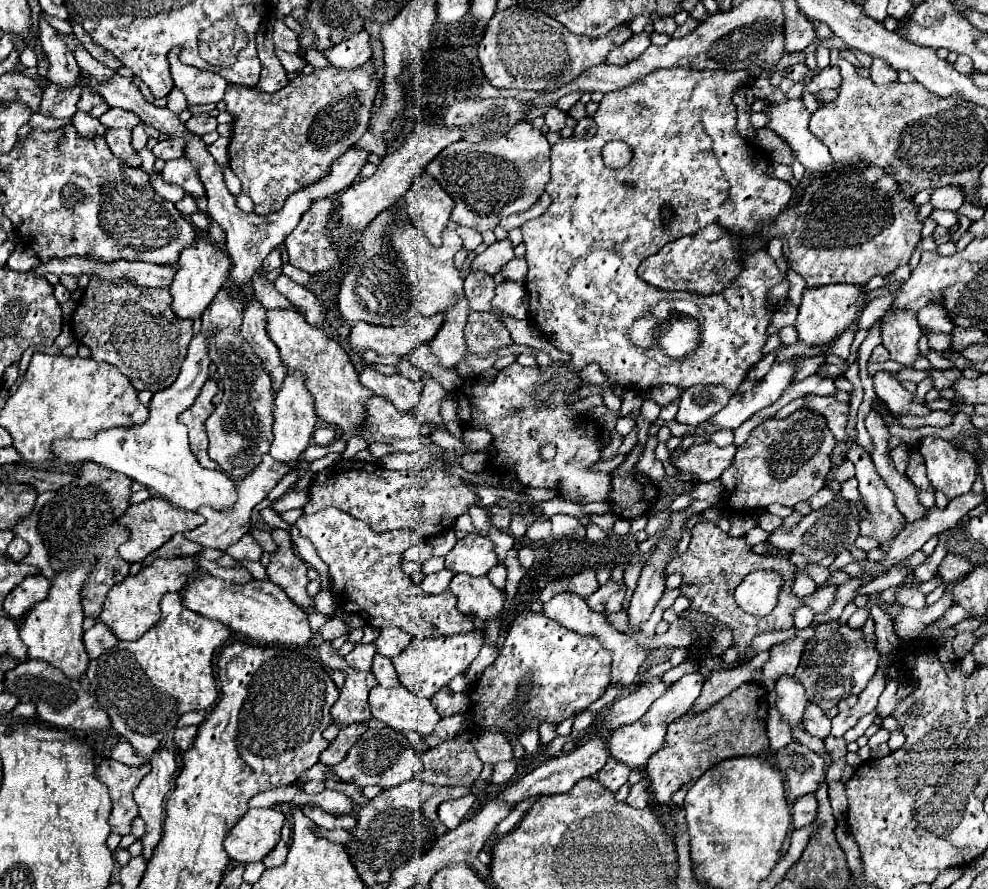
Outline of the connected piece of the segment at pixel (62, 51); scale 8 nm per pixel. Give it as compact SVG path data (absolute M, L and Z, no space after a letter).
M40 17L40 41L50 61L48 81L56 83L60 91L68 91L68 87L76 87L80 67L74 55L70 53L70 49L56 37L56 29L50 27L42 17Z

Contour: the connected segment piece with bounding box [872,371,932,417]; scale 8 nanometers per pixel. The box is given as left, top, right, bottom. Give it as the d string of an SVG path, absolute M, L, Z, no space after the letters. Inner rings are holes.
M878 371L874 377L874 391L876 395L888 405L892 415L904 417L904 415L914 415L914 417L926 417L932 411L926 407L926 403L916 403L914 393L906 391L888 371Z

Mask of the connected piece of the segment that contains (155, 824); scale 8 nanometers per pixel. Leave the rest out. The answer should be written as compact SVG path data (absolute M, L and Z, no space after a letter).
M158 751L150 757L152 771L140 781L134 791L134 801L140 807L140 817L146 823L146 833L142 841L142 857L150 861L154 847L162 837L162 815L164 815L164 797L170 791L170 781L178 769L176 755L172 751Z

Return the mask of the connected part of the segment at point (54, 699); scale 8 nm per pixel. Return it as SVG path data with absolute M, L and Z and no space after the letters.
M28 659L28 661L16 663L16 667L4 675L4 691L16 695L20 699L20 703L34 701L36 717L50 725L66 727L66 729L72 727L72 729L84 731L84 733L110 727L110 719L108 719L106 711L100 707L100 703L96 701L96 695L84 691L78 681L66 679L62 675L62 671L58 671L56 667L52 667L44 661Z

